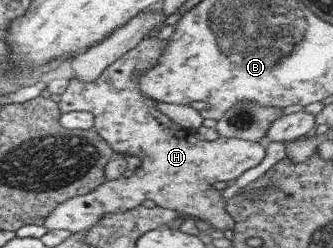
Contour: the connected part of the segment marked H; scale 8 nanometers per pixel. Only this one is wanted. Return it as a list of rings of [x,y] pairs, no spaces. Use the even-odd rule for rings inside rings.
[[[156,35],[149,36],[147,39],[142,38],[132,49],[106,66],[106,69],[96,77],[96,81],[80,82],[71,78],[67,82],[66,89],[60,94],[61,98],[57,103],[60,112],[62,114],[70,111],[91,113],[93,115],[92,129],[110,146],[114,154],[134,155],[140,160],[140,165],[129,177],[120,176],[110,181],[104,181],[87,194],[74,196],[59,203],[43,221],[43,226],[47,231],[81,232],[92,227],[102,215],[122,213],[140,205],[144,199],[150,199],[156,206],[174,210],[179,215],[192,215],[194,219],[208,222],[211,226],[222,231],[231,230],[234,227],[234,220],[225,210],[226,205],[222,199],[222,191],[213,189],[212,183],[223,181],[232,183],[243,171],[256,167],[265,154],[264,143],[225,138],[220,135],[214,143],[196,140],[178,124],[174,124],[166,115],[156,110],[157,101],[139,90],[138,76],[157,63],[161,51],[167,47],[167,40],[157,39]]]

